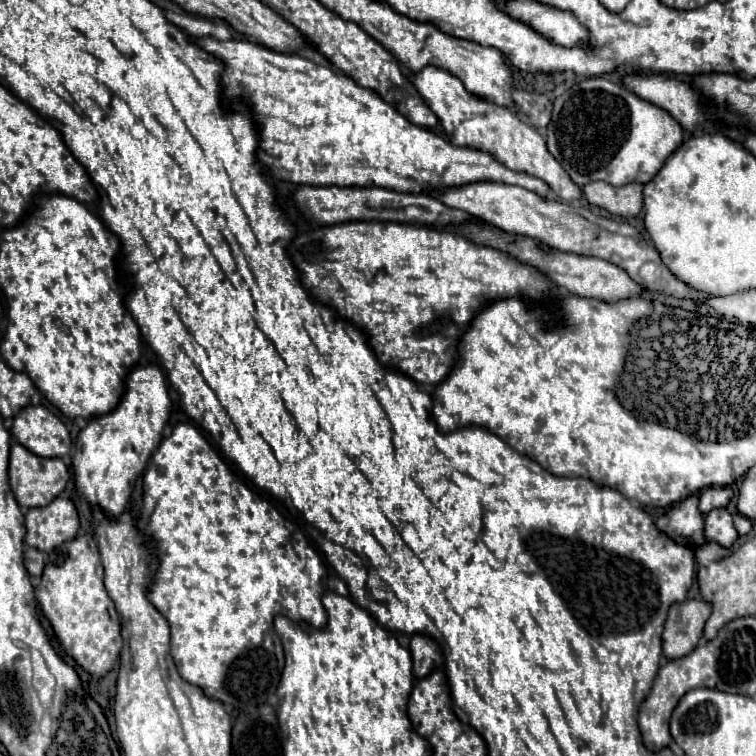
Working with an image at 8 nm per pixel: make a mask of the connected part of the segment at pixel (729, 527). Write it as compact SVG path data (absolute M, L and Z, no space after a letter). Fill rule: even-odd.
M719 508L721 514L707 514L705 516L705 536L707 540L719 542L723 546L731 546L737 540L737 530L733 524L733 516L727 508Z

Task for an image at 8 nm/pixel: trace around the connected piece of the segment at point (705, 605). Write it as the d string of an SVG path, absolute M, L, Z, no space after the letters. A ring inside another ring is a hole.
M691 598L669 608L663 632L663 652L667 658L681 658L693 650L703 638L705 622L711 614L709 602Z

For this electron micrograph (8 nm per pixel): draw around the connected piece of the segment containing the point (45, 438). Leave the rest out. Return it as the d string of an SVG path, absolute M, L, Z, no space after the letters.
M25 406L15 416L11 432L37 456L63 458L71 448L69 430L45 406Z

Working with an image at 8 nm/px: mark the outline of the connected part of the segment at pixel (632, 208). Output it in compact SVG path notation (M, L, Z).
M589 182L585 184L583 194L591 206L603 208L613 216L623 216L623 218L637 216L643 206L641 184L627 184L621 188L615 188L607 182Z

